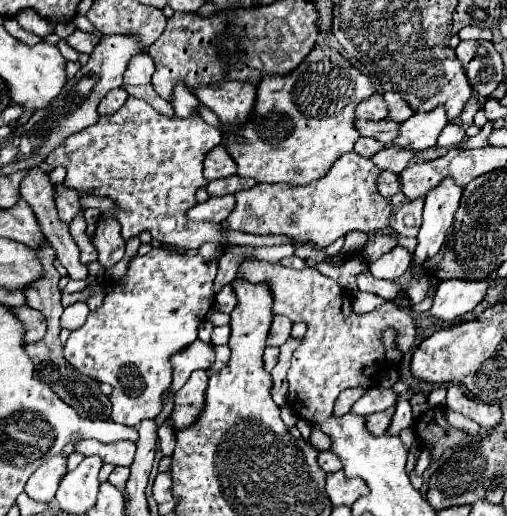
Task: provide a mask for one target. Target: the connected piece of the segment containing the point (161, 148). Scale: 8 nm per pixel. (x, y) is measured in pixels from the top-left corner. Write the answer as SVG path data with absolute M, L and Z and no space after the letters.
M128 96L124 106L114 112L112 116L102 116L94 126L84 128L82 132L76 132L62 140L60 146L56 146L44 162L50 166L64 166L66 168L66 180L64 184L68 188L74 188L80 194L92 194L92 196L106 196L114 202L114 208L108 212L102 212L102 218L116 218L122 228L122 238L128 242L134 236L140 236L140 232L148 230L154 240L162 244L176 246L178 250L190 250L200 248L206 242L214 242L222 246L224 250L230 246L230 242L222 234L220 222L190 222L186 218L188 208L196 204L196 190L206 186L208 180L202 174L202 162L204 156L214 148L222 144L222 132L214 126L208 126L200 116L190 118L168 118L158 114L148 102Z

